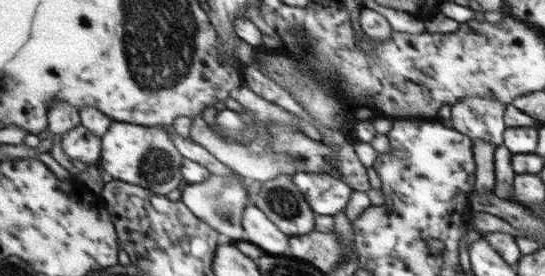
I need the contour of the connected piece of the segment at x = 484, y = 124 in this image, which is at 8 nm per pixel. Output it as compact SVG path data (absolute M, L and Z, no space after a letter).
M461 97L461 101L451 105L452 128L468 136L470 140L481 139L499 146L504 141L504 132L507 128L504 122L506 106L507 104L501 103L495 97Z

